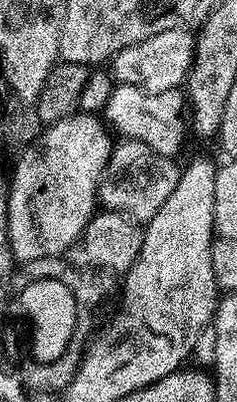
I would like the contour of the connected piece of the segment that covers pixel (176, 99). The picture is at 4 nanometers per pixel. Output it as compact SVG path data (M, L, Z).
M116 84L109 95L105 121L116 134L120 133L120 138L145 143L166 157L178 158L183 140L189 137L189 110L184 94L178 88L151 94L139 86Z

